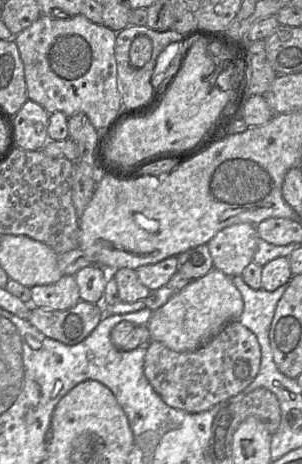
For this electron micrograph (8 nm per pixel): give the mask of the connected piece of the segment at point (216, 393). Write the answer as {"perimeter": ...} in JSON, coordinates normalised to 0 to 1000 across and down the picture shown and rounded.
{"perimeter":[[[765,692],[682,744],[636,759],[583,759],[523,735],[497,735],[477,806],[546,871],[662,890],[801,847],[848,815],[861,782],[864,752],[848,724],[788,692]]]}

